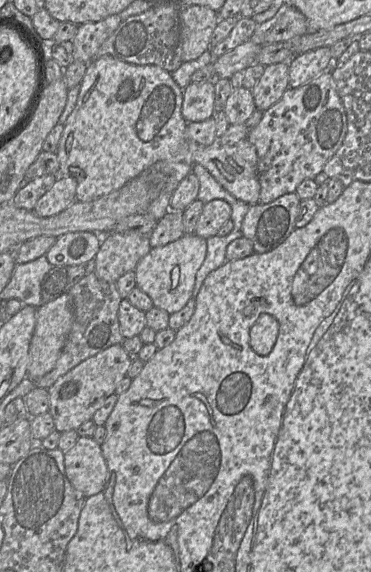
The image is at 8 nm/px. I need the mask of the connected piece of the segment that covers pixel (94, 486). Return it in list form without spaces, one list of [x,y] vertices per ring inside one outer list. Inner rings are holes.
[[[79,436],[75,445],[64,452],[64,466],[66,475],[73,488],[84,498],[100,493],[107,483],[107,462],[101,446],[92,437]]]

